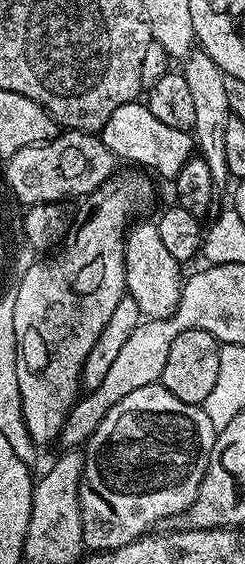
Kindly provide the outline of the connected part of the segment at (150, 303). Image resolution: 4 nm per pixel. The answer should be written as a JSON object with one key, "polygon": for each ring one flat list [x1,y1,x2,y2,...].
{"polygon":[[136,221,128,229,123,243,125,244,125,284,126,293,137,300,137,308,144,319,168,318,173,316,181,300,181,288,185,277,181,264,173,260,173,255,165,249,161,235,157,233,155,222]]}

